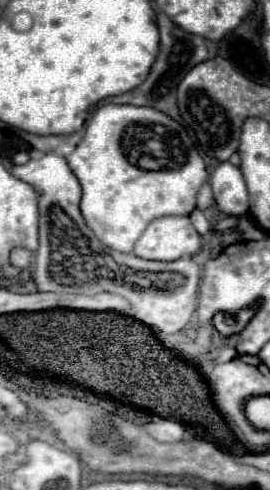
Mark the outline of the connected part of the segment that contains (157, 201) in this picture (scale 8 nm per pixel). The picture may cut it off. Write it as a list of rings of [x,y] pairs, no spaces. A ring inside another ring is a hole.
[[[133,104],[97,106],[87,122],[83,140],[77,144],[73,154],[67,156],[67,162],[83,188],[79,208],[87,226],[105,246],[125,254],[133,250],[133,244],[139,240],[141,232],[149,226],[151,220],[163,216],[189,216],[195,210],[199,188],[209,178],[205,160],[197,152],[187,130],[177,120],[151,106],[133,106]],[[125,154],[133,154],[133,164],[125,158]]]

